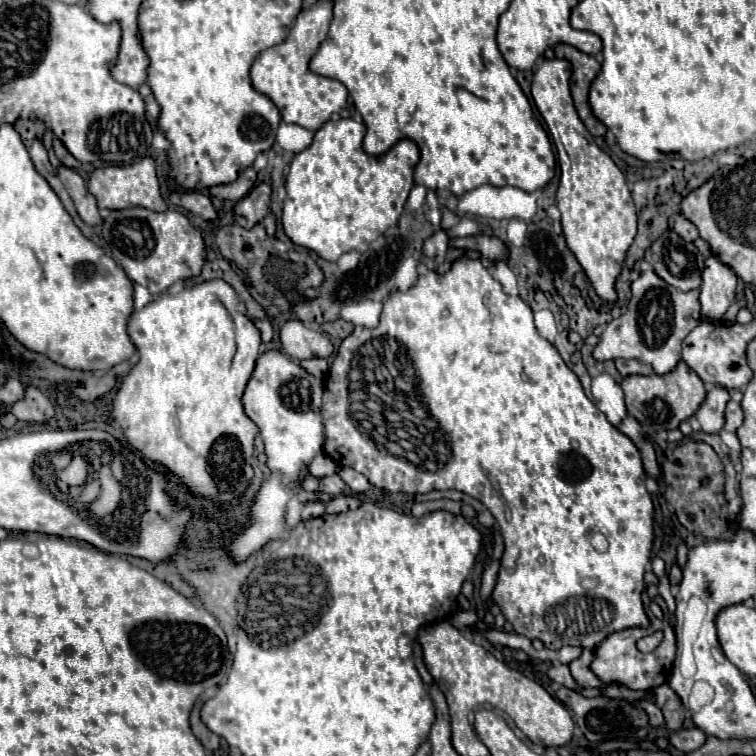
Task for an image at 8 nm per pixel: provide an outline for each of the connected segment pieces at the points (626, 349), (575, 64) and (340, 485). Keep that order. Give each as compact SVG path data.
M642 272L638 280L632 282L632 300L626 314L612 320L600 336L600 342L594 348L594 358L616 360L616 358L634 358L650 366L654 374L664 376L672 372L680 362L680 348L684 336L702 322L698 290L680 292L674 286L666 284L656 276L656 272Z
M556 44L554 54L556 58L566 58L572 64L570 86L572 86L572 98L580 114L580 120L584 122L584 126L588 128L592 136L604 136L606 126L592 114L592 108L588 104L588 90L590 90L592 80L600 72L600 62L594 56L588 56L568 44Z
M338 474L326 476L320 480L320 492L326 492L330 496L340 496L342 492L346 492L346 484Z

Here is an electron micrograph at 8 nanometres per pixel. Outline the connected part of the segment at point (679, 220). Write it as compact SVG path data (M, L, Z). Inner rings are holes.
M676 214L676 216L674 216L674 226L672 226L672 230L674 230L678 236L682 236L686 242L694 242L694 240L698 238L698 228L696 228L690 220L686 220L682 214Z

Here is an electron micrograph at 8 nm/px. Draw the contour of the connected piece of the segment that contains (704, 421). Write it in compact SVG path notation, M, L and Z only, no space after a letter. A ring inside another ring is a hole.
M716 386L714 390L708 392L706 402L696 412L696 420L700 422L700 426L702 426L702 430L706 434L718 434L722 430L724 410L726 410L728 400L730 400L730 394L722 386Z

